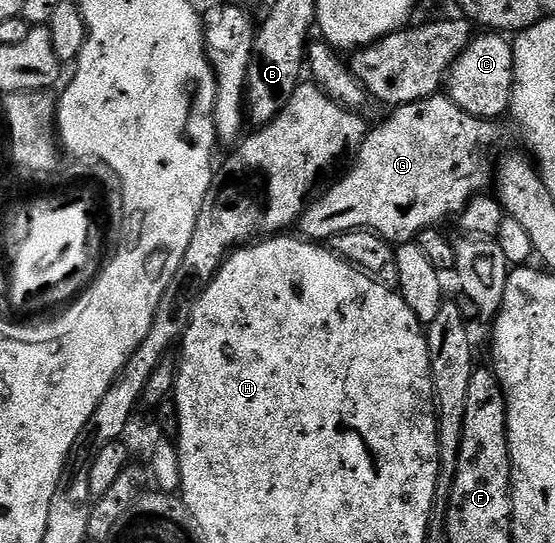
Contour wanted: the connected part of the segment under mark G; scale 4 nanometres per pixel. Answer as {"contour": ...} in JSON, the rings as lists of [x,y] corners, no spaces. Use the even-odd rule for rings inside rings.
{"contour":[[[436,96],[433,98],[426,98],[425,100],[417,100],[413,104],[405,104],[404,106],[396,106],[390,111],[391,114],[379,127],[372,129],[368,133],[367,139],[360,144],[357,153],[354,155],[355,167],[344,176],[340,182],[335,182],[319,199],[312,201],[310,205],[303,211],[303,217],[299,219],[297,226],[302,237],[308,240],[330,240],[337,237],[339,234],[344,234],[350,230],[371,230],[375,234],[379,234],[392,246],[398,248],[411,243],[418,239],[420,232],[423,230],[430,230],[438,227],[439,222],[443,222],[447,217],[457,216],[465,208],[465,204],[476,194],[484,193],[492,185],[493,182],[493,162],[490,162],[491,149],[499,142],[499,126],[498,121],[484,121],[475,115],[470,115],[465,112],[452,98],[448,96]]]}

